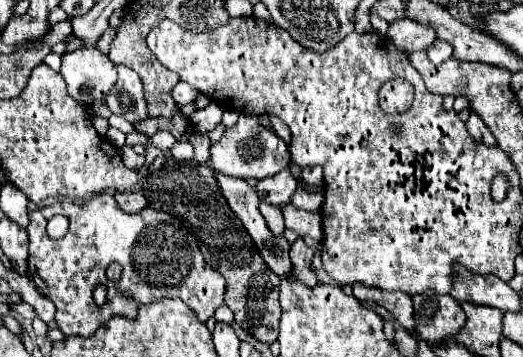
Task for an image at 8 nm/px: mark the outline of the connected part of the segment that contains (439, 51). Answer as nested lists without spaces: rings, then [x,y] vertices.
[[[434,41],[430,47],[428,47],[428,59],[434,63],[434,65],[440,65],[444,63],[446,59],[452,57],[452,45],[446,43],[446,41]]]

